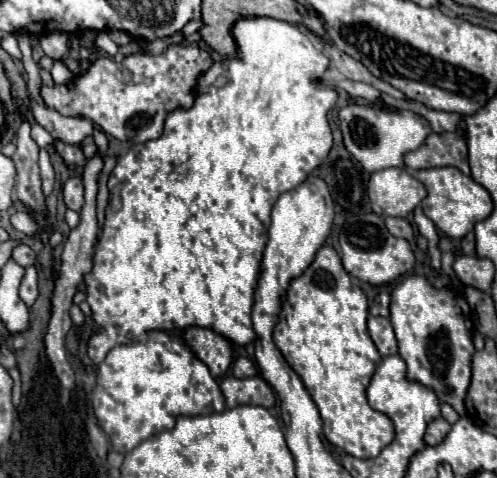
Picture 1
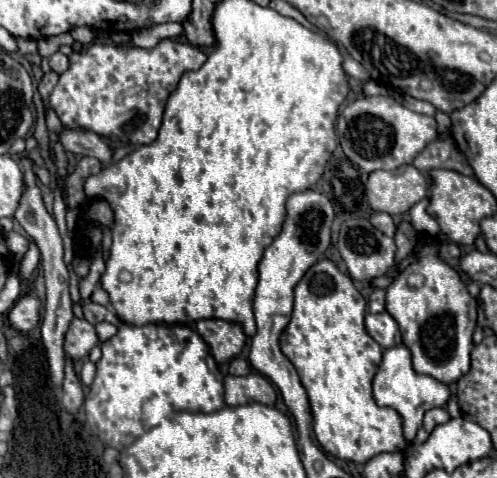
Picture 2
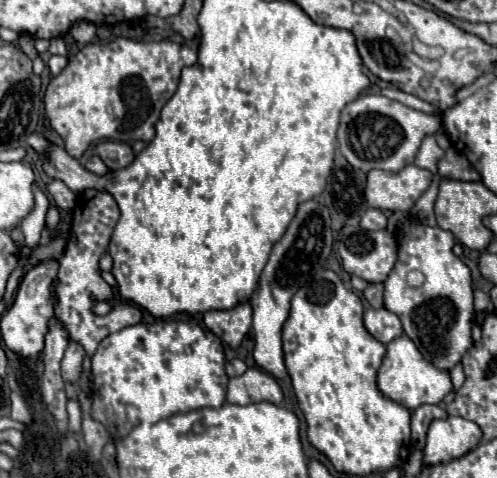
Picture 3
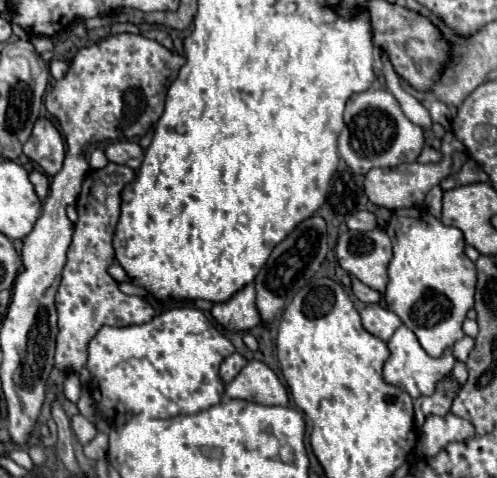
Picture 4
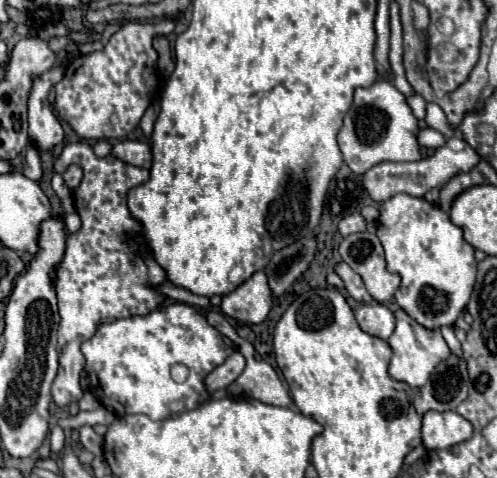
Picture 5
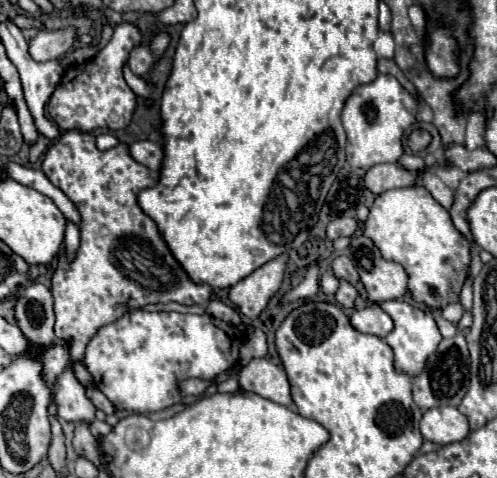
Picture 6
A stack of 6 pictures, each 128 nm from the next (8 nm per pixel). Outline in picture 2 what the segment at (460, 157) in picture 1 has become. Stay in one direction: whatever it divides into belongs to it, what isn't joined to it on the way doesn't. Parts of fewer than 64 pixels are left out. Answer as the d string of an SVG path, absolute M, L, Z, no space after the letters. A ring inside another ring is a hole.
M450 138L448 140L434 140L432 144L428 144L428 148L424 148L424 152L420 152L420 156L416 156L414 166L420 170L446 168L446 170L454 170L464 176L474 176L466 158L460 154L454 140L450 140Z

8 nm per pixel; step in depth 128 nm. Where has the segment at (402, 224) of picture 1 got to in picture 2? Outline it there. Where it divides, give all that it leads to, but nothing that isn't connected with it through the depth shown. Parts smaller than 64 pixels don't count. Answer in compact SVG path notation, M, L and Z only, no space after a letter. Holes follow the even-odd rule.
M374 212L374 214L370 216L370 222L372 222L380 232L384 232L386 236L394 236L396 224L392 222L392 218L390 218L386 212Z

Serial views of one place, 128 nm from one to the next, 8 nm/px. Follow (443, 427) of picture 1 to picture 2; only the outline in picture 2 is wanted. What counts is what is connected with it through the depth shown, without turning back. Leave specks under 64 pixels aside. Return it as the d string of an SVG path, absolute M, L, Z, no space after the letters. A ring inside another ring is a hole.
M430 408L430 410L424 414L424 422L422 422L422 426L420 426L414 442L416 442L416 444L424 444L424 442L428 440L428 436L430 436L432 428L438 426L438 424L444 424L444 422L448 422L448 420L450 420L450 414L448 414L446 408Z

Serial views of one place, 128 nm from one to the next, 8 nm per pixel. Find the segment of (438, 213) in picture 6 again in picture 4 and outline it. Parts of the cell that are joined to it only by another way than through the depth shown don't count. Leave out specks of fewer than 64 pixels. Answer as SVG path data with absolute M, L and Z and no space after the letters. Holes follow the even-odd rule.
M424 206L398 208L388 222L394 256L388 266L390 282L384 300L398 314L430 356L440 356L464 336L462 322L474 306L476 266L464 254L464 236L456 226L444 226Z

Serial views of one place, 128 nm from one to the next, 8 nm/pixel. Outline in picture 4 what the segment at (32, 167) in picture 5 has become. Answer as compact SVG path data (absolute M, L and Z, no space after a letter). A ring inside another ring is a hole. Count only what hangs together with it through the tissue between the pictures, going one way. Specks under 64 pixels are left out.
M32 170L30 172L30 182L34 184L34 190L36 190L36 194L40 196L40 198L46 198L46 194L48 194L48 186L50 186L50 182L48 182L48 176L46 174L42 174L40 170Z

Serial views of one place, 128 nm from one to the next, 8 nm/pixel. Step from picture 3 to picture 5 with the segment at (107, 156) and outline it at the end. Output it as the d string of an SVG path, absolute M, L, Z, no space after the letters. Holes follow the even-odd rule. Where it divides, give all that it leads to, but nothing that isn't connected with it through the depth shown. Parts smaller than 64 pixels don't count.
M138 140L116 142L112 154L116 158L120 158L122 162L132 164L132 166L140 166L140 168L150 168L152 166L152 150L146 142L138 142Z

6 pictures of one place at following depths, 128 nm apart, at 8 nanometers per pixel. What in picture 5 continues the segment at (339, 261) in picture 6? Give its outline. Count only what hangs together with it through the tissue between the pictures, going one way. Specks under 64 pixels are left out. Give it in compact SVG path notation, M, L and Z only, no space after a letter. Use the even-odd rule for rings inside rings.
M346 262L336 264L336 266L334 266L334 272L342 278L342 282L344 282L348 294L350 294L356 302L360 302L360 304L370 304L370 302L374 300L374 298L368 294L368 290L364 288L362 278L360 278Z

